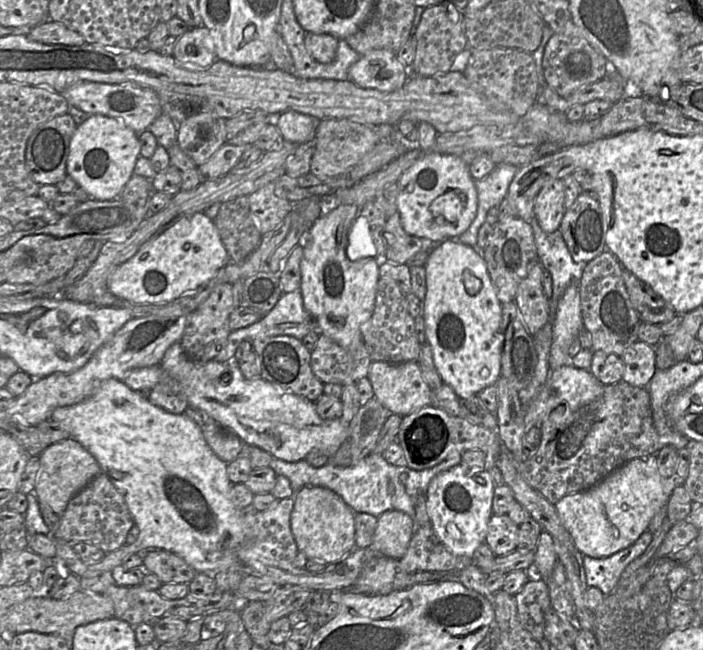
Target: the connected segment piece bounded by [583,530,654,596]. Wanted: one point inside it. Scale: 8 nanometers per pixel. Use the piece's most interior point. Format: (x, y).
(603, 573)

